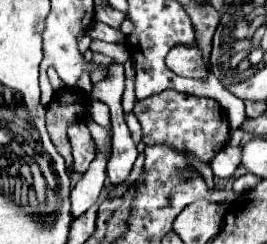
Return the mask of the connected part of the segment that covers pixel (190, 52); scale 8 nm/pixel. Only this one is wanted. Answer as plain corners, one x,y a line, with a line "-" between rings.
175,46
167,54
167,66
177,72
177,76
191,76
191,78
203,78
209,74
207,66
203,64
201,52
197,46

